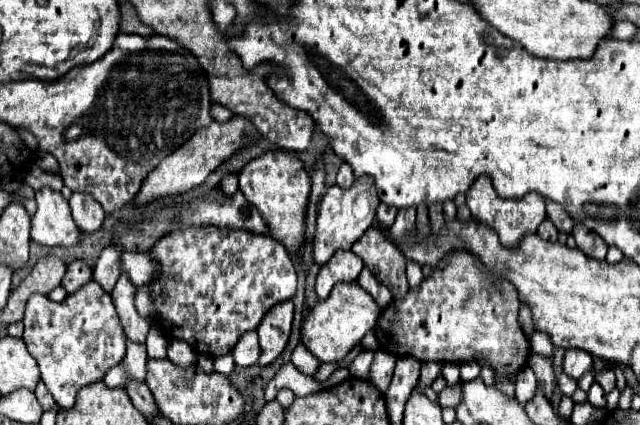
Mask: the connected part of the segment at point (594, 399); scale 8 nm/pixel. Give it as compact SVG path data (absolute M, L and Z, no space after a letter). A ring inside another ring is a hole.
M593 382L591 390L589 390L589 402L597 408L605 408L607 398L605 398L605 390L601 390L601 386L597 386L597 382Z

